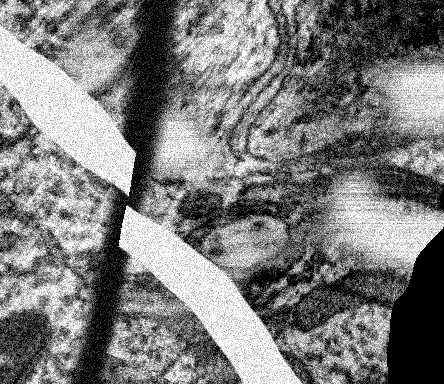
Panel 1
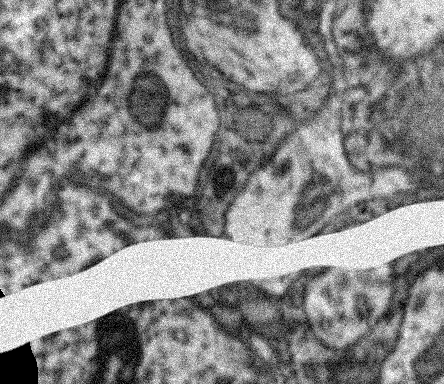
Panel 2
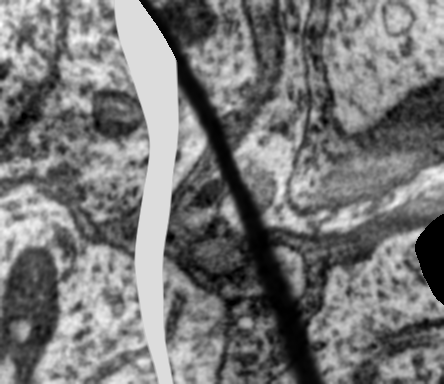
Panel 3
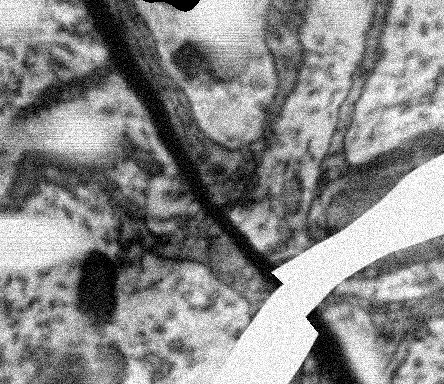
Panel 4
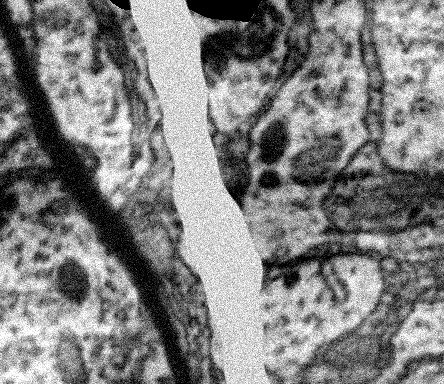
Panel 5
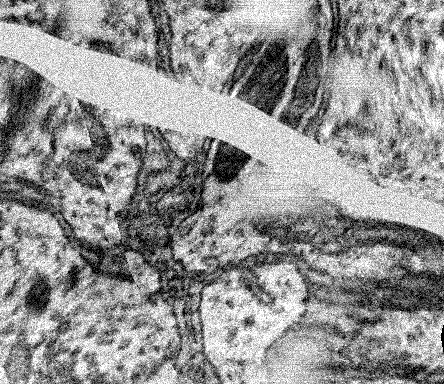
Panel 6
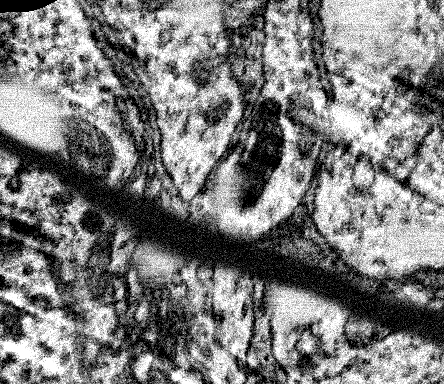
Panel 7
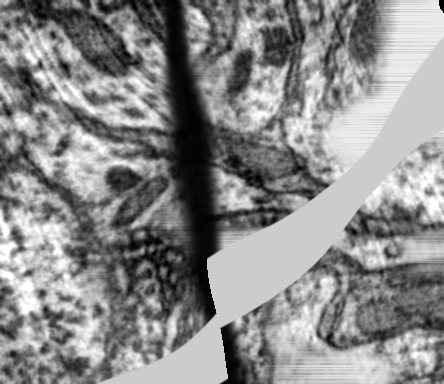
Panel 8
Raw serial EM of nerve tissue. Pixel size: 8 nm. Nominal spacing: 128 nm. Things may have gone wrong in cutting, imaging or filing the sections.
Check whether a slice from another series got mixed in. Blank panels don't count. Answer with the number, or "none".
none

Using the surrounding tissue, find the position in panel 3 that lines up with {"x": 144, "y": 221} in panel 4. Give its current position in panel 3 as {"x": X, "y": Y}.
{"x": 87, "y": 202}

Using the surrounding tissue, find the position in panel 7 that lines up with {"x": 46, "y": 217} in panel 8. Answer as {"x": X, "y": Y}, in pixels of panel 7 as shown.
{"x": 37, "y": 253}

